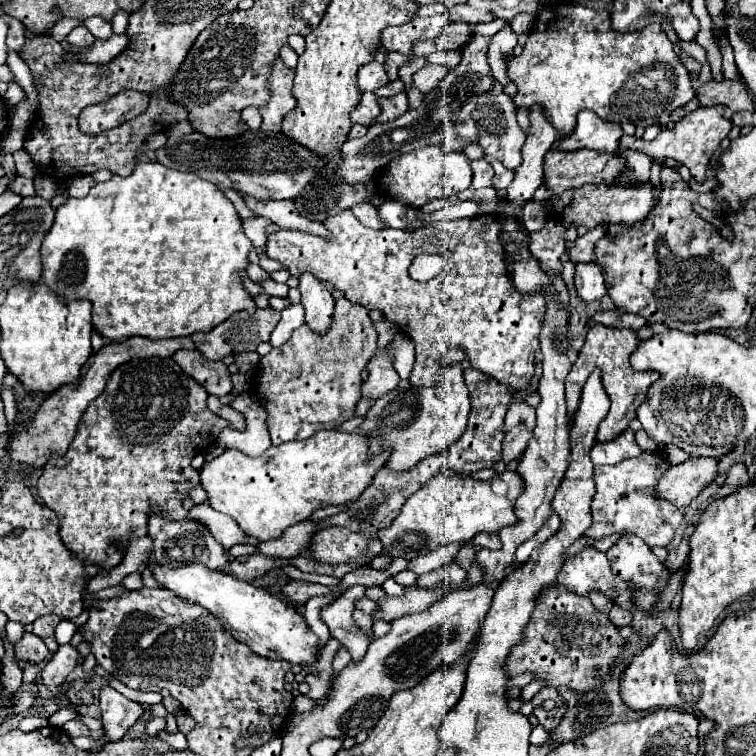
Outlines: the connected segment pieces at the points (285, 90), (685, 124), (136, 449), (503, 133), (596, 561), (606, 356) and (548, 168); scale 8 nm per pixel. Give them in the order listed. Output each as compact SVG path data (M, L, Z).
M278 60L274 64L272 76L268 78L268 86L272 90L272 98L264 108L260 108L260 114L264 118L264 122L260 126L262 132L280 132L282 118L290 110L294 110L296 100L292 96L292 78L294 78L294 70L288 70L284 66L284 62Z
M722 106L698 108L690 116L680 120L672 130L662 130L658 134L658 138L652 140L652 142L644 142L644 140L624 136L622 138L622 148L636 148L636 150L644 152L646 156L650 156L654 160L674 160L676 164L686 166L698 182L704 182L706 172L708 172L708 162L710 162L712 154L716 152L716 148L720 146L722 138L728 136L730 128L732 128L732 124L726 118L726 110L722 110Z
M150 358L150 360L132 360L132 362L126 362L122 366L118 366L112 376L108 378L108 384L106 384L106 390L104 394L100 394L94 402L88 404L86 412L82 414L80 418L80 424L78 424L78 430L76 430L76 436L66 452L66 456L58 458L54 462L54 458L50 460L50 464L46 466L46 470L42 472L40 480L38 480L38 496L42 498L44 506L48 506L50 510L56 512L58 520L60 520L60 538L64 542L66 548L70 548L70 552L80 558L82 562L88 562L88 564L96 564L98 568L104 568L104 570L112 570L114 566L118 566L124 558L124 552L122 552L122 544L120 542L126 542L126 540L132 540L132 538L142 538L146 536L146 528L148 528L148 516L150 516L150 508L158 508L162 512L162 516L168 516L172 520L184 520L188 516L188 510L194 506L192 498L188 496L188 492L196 486L200 486L200 474L188 464L196 454L200 452L206 452L210 446L214 446L214 440L218 438L218 434L230 426L224 418L220 418L218 414L210 412L208 406L206 406L206 390L204 386L198 386L196 380L192 380L190 376L186 376L182 372L182 368L172 360L172 358Z
M494 82L492 90L488 90L484 94L478 94L476 110L472 112L472 118L474 118L474 122L478 124L478 130L480 130L480 146L482 146L482 150L486 154L498 158L506 168L516 170L520 166L520 162L522 162L520 148L524 146L526 134L520 130L520 126L516 122L516 108L512 104L512 98L508 94L504 94L502 84Z
M584 548L576 556L566 558L566 566L558 572L558 584L566 586L568 590L588 596L592 588L604 592L610 602L614 602L620 608L634 610L628 582L622 578L616 578L610 572L610 564L604 552L598 552L594 548Z
M594 324L594 326L590 326L590 330L586 334L586 340L584 340L584 346L582 346L582 350L578 354L578 360L574 362L574 366L572 366L572 370L570 370L568 378L566 378L568 414L570 414L570 418L574 418L574 414L578 410L580 394L582 394L582 388L584 388L588 376L592 374L594 368L600 368L600 372L602 372L602 384L604 384L604 390L606 390L612 406L610 406L608 416L600 424L596 442L610 442L618 434L622 434L628 428L628 424L636 418L636 408L644 402L650 384L658 380L656 372L636 372L636 370L630 368L628 356L632 354L632 350L636 346L638 346L638 338L636 338L634 330L628 330L628 328L616 330L616 328L606 328L606 326Z
M550 150L544 156L544 186L554 194L560 196L564 190L574 190L584 184L598 184L598 182L614 182L614 178L624 168L624 162L618 160L618 154L600 154L594 150Z

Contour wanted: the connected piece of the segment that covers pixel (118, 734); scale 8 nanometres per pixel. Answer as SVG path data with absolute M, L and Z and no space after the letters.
M106 686L100 692L100 710L106 742L118 742L130 730L130 726L142 716L142 704L128 700L114 688Z

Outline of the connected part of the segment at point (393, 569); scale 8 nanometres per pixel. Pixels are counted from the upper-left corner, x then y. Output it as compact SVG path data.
M396 558L396 560L390 562L390 566L388 566L386 570L372 570L370 566L358 568L358 570L354 570L354 572L348 572L348 574L342 578L342 584L338 584L336 588L338 588L338 590L346 590L346 588L356 586L356 584L360 584L360 586L382 586L384 580L392 578L394 574L398 574L402 568L406 568L406 564L408 564L408 562L404 562L402 558L400 558L400 560Z

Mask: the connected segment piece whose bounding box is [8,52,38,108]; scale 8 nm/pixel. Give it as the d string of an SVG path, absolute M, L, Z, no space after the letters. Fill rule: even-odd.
M8 52L8 66L10 66L10 70L14 72L16 82L18 82L18 84L22 86L22 90L26 92L30 104L32 104L34 108L38 108L38 92L36 92L34 86L32 86L32 76L30 76L30 70L28 70L26 62L22 62L22 58L20 58L16 52Z

